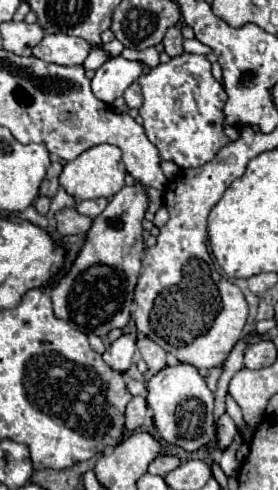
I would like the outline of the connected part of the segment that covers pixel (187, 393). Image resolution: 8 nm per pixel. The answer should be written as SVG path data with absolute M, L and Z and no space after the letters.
M182 362L178 366L164 366L148 380L148 406L152 406L154 424L168 444L192 452L200 446L216 442L216 428L212 418L214 394L200 376L198 368Z

